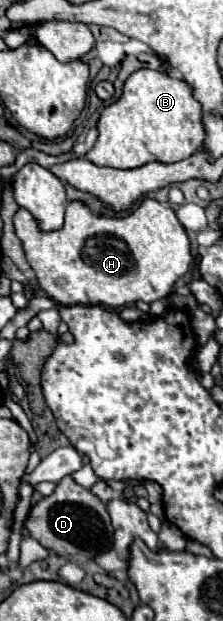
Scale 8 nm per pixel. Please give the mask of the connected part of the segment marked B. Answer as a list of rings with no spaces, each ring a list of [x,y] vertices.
[[[139,69],[123,85],[121,97],[107,105],[99,117],[99,137],[87,159],[95,165],[117,169],[139,167],[153,159],[173,163],[203,147],[205,125],[203,107],[193,97],[193,87],[185,79],[175,79],[163,71]]]

